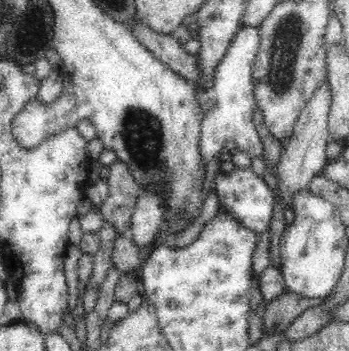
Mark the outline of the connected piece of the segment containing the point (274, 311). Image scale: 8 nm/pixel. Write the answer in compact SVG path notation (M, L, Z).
M285 292L278 296L274 301L269 302L263 313L263 327L265 334L284 332L293 321L300 316L306 309L320 305L325 301L324 298L306 299L292 292Z

